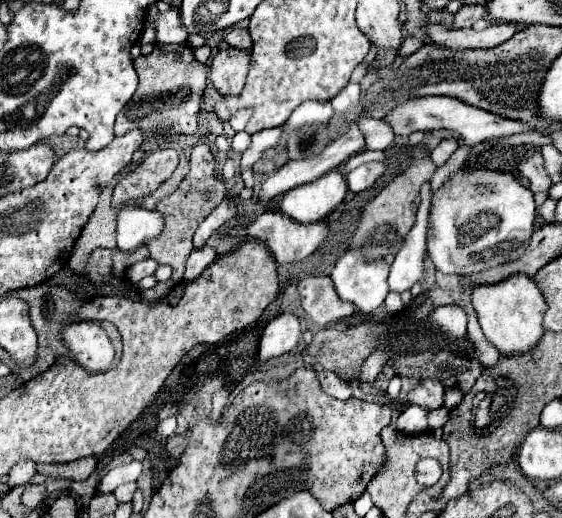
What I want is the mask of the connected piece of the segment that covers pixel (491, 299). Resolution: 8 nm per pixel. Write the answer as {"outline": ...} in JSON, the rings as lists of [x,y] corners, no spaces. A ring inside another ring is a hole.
{"outline":[[[525,274],[511,276],[495,286],[475,288],[473,308],[477,312],[483,334],[491,346],[499,350],[501,356],[521,356],[529,354],[545,334],[543,316],[545,316],[545,298],[533,280]]]}

